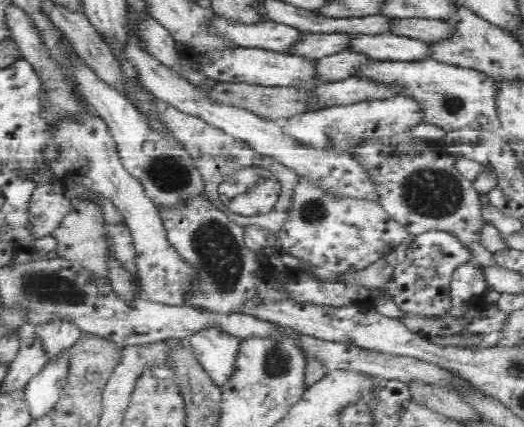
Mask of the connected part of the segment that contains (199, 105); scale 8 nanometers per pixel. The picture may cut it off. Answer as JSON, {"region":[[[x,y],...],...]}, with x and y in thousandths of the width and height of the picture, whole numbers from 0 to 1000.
{"region":[[[252,96],[246,101],[246,129],[256,138],[256,150],[263,152],[263,169],[271,176],[271,190],[277,190],[277,204],[282,204],[282,211],[290,213],[292,222],[298,222],[305,237],[315,237],[351,265],[374,272],[408,297],[418,297],[435,316],[469,333],[477,347],[485,347],[494,361],[515,363],[534,382],[555,391],[574,415],[611,419],[620,438],[628,438],[632,447],[641,447],[643,457],[676,457],[698,466],[719,466],[714,433],[710,433],[706,417],[698,415],[698,398],[683,386],[668,356],[649,358],[582,342],[561,326],[557,316],[544,311],[538,286],[500,281],[487,262],[405,232],[399,215],[378,208],[351,185],[336,180],[298,136],[279,131]]]}

